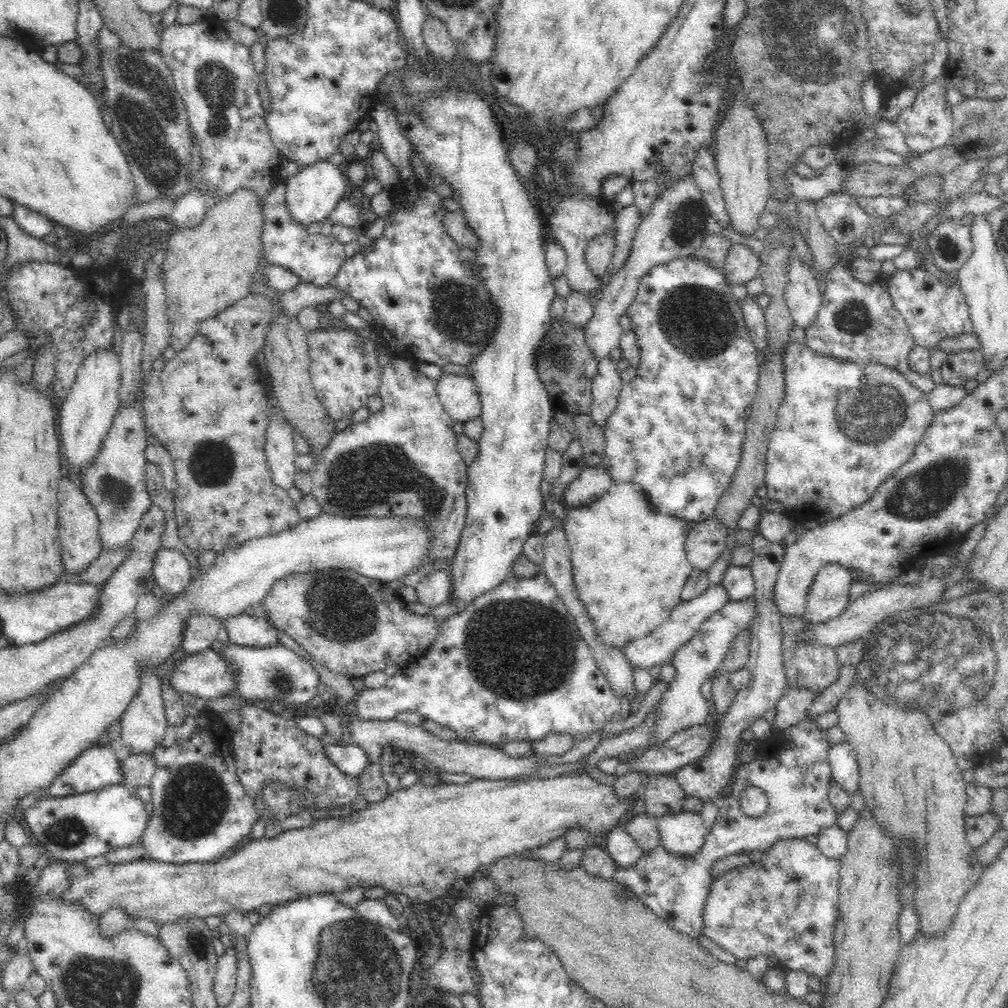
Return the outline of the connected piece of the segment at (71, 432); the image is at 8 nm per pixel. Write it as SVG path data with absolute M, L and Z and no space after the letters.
M113 344L101 349L91 350L76 369L74 384L68 396L60 405L60 443L61 451L68 457L73 479L80 478L80 468L92 464L94 455L100 452L112 419L115 418L119 405L120 380L122 380L122 363L119 354L113 350Z

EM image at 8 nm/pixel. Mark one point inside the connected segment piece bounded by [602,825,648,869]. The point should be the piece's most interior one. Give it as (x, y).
(623, 849)

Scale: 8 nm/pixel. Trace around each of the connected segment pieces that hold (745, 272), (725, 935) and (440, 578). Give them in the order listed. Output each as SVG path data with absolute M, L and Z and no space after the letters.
M731 245L726 255L723 275L729 285L750 282L760 269L761 261L743 245Z
M801 838L777 840L763 852L762 860L731 868L722 873L718 880L712 880L706 904L702 908L702 934L736 959L748 961L773 956L778 961L778 967L803 970L809 977L818 978L821 992L825 994L837 962L833 934L839 916L839 859L824 856L818 845Z
M442 567L434 573L421 578L415 586L418 602L428 606L438 606L452 598L452 573L449 568Z

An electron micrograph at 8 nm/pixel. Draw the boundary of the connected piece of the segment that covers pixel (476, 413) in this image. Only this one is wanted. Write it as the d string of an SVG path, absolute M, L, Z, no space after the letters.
M442 371L436 381L440 404L455 423L481 416L480 393L474 379Z

